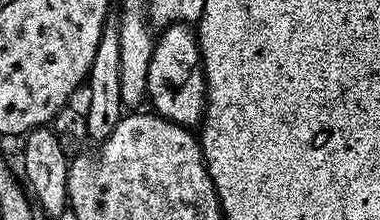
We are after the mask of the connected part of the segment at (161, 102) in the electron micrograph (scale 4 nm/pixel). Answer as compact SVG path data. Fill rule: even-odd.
M189 25L167 26L157 35L154 51L151 52L151 62L148 64L146 93L149 104L151 102L154 105L151 106L153 113L162 118L167 118L169 122L175 122L187 128L197 127L201 123L206 104L206 74L202 70L198 35Z

